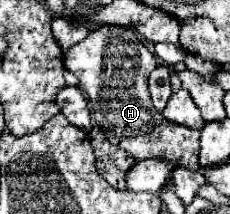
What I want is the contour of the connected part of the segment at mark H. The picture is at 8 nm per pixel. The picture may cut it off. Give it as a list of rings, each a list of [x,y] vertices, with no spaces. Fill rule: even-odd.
[[[102,25],[90,31],[84,41],[64,53],[64,65],[78,77],[80,89],[90,101],[94,127],[102,129],[112,145],[132,155],[136,163],[160,159],[176,167],[200,171],[200,131],[176,125],[154,109],[148,93],[148,75],[158,65],[158,59],[132,29]]]

